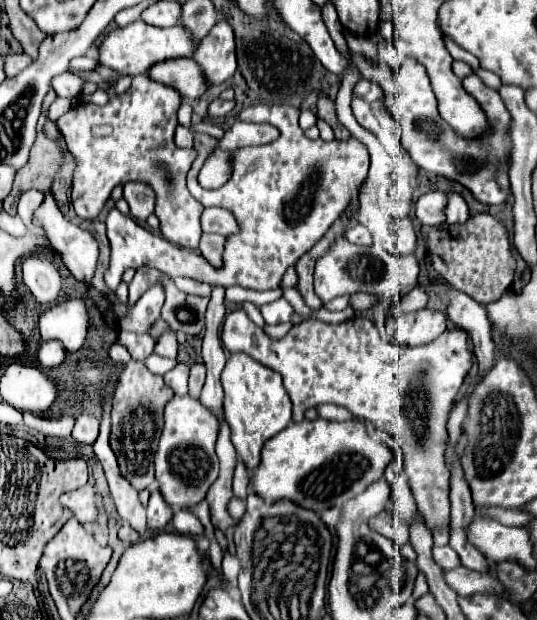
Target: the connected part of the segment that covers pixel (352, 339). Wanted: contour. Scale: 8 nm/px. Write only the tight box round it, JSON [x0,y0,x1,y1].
[222,309,472,529]

